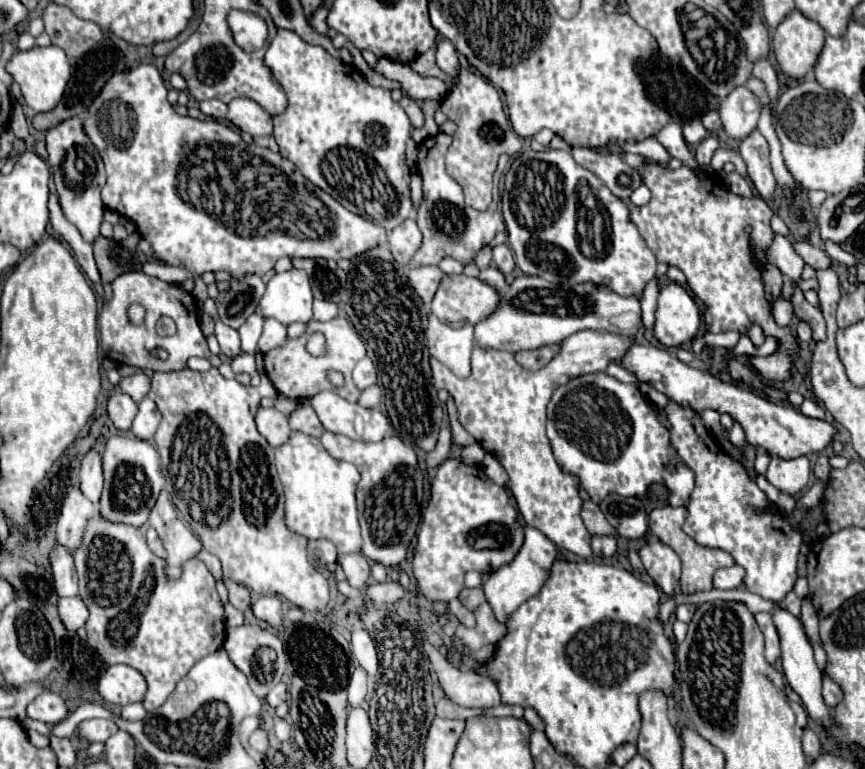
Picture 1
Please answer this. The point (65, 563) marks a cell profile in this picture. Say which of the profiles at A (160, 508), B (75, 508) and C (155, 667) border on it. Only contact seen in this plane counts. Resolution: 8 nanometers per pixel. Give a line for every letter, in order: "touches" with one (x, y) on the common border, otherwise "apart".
A: apart
B: touches (65, 547)
C: touches (77, 580)

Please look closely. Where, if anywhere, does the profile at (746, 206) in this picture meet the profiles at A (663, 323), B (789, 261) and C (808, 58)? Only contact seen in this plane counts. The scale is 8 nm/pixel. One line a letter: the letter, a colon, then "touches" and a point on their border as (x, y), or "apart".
A: touches (692, 294)
B: touches (771, 242)
C: apart

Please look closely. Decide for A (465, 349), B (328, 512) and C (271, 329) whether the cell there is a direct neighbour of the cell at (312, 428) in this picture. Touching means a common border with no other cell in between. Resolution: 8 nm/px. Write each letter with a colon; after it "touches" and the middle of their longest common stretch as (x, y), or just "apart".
A: apart
B: touches (306, 434)
C: apart

